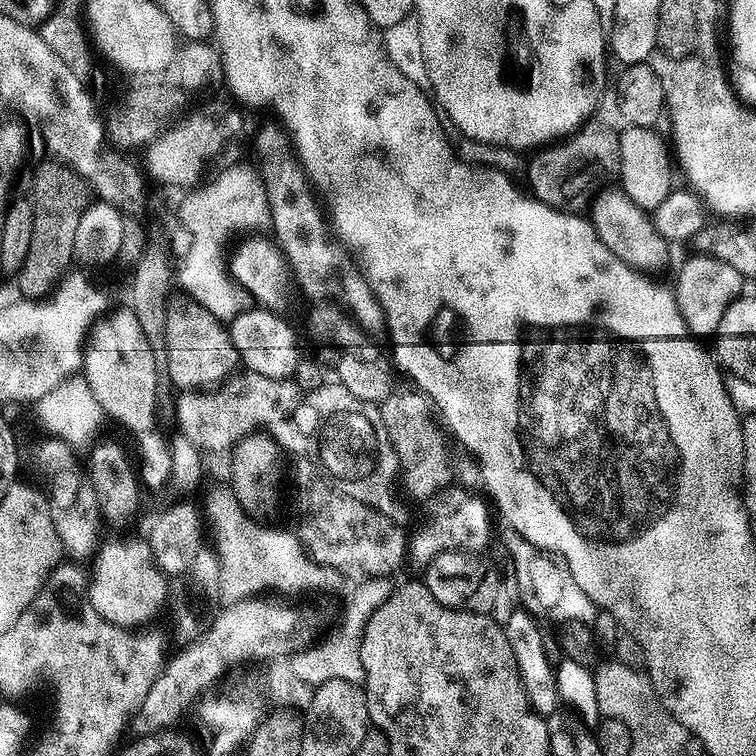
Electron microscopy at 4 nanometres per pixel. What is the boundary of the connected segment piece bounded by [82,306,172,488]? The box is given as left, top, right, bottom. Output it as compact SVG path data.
M124 306L109 316L101 315L93 323L83 345L82 375L109 421L117 420L136 435L144 465L138 468L139 477L152 488L169 483L172 475L172 449L156 428L154 355L146 342L146 335L138 326L131 307Z

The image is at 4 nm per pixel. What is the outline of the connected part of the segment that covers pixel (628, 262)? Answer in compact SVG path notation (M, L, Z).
M612 186L596 193L590 205L590 219L598 238L626 266L641 274L660 272L668 264L669 241L656 233L645 209L634 206L627 194Z

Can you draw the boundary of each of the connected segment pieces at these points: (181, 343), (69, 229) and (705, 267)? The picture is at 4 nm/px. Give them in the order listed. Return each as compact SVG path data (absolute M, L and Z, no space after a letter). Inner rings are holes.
M187 294L167 297L166 316L166 366L171 383L180 390L202 390L215 385L222 376L231 377L240 364L240 355L232 344L231 331L225 321L218 319L208 309Z
M59 163L44 164L37 170L35 216L30 248L18 275L19 295L25 300L43 301L59 285L73 263L75 230L90 203L90 189L81 177Z
M692 254L692 257L676 272L674 295L680 317L687 335L693 338L700 336L715 337L718 326L722 322L722 314L745 291L746 278L734 266L703 254Z

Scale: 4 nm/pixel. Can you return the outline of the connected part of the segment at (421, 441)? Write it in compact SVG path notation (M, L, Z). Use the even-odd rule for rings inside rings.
M393 390L390 398L383 400L378 407L382 414L382 422L386 426L386 434L400 463L399 475L402 477L402 484L404 480L405 490L414 499L424 502L436 495L439 490L449 486L452 468L448 465L448 452L440 438L440 432L436 429L437 421L429 405L419 395L416 396L407 396L400 390Z

